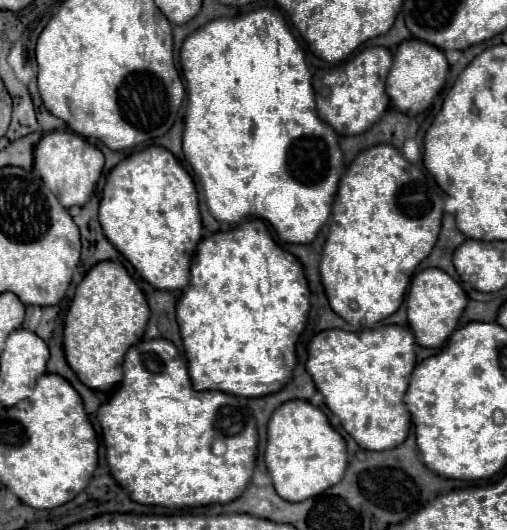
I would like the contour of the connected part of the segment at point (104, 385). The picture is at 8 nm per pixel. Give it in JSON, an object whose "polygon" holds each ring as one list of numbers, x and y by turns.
{"polygon":[[114,261,94,265,76,288,63,329,64,355,78,379,94,391,110,391,118,385,122,381,122,359,142,339,149,317,146,297,124,265]]}

